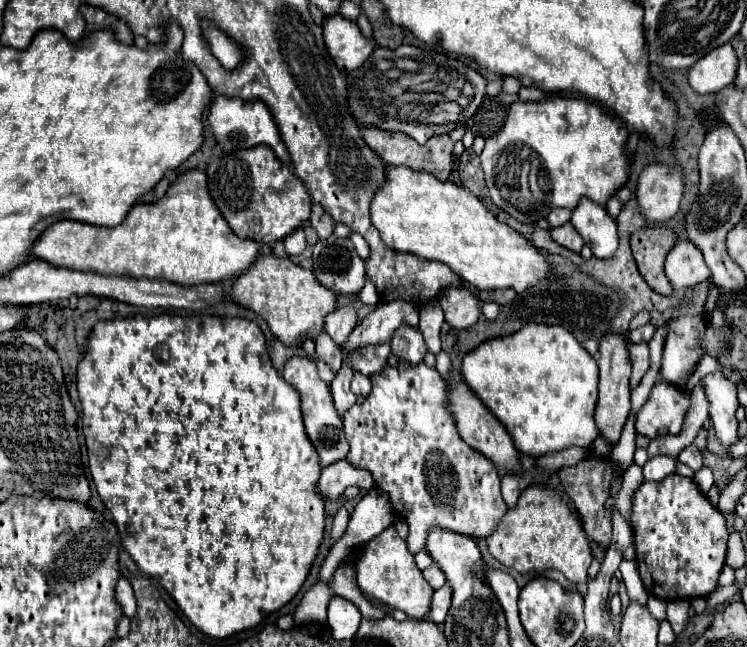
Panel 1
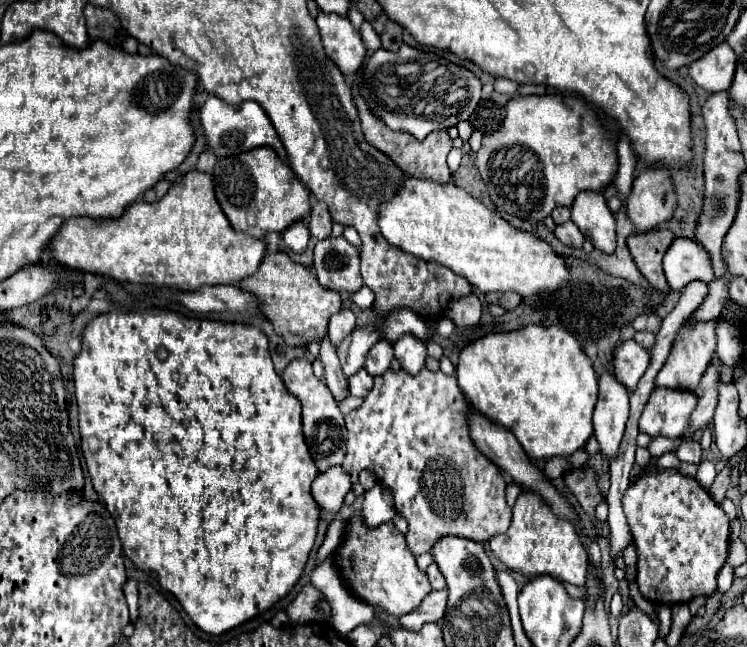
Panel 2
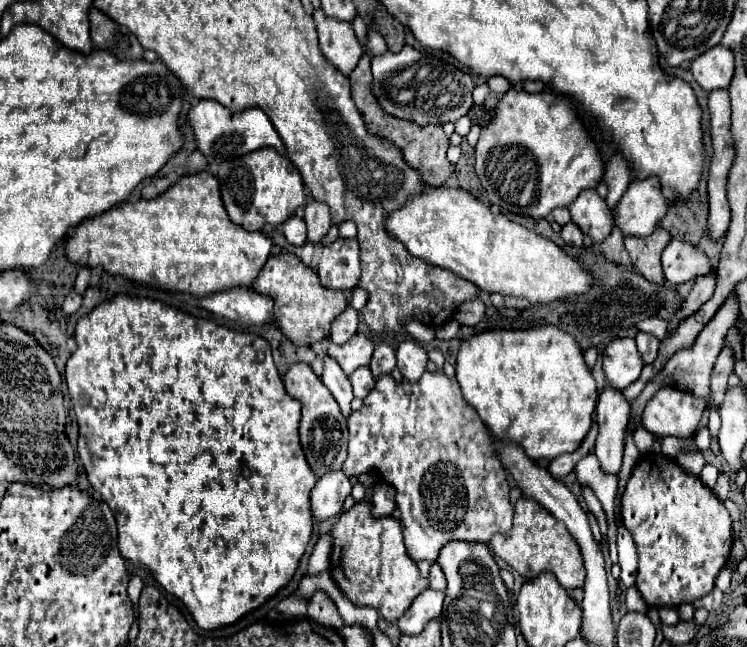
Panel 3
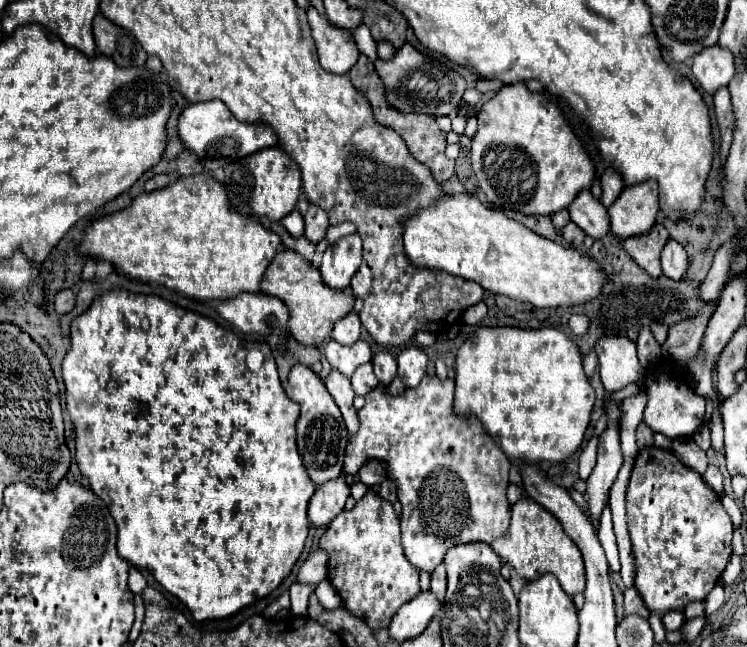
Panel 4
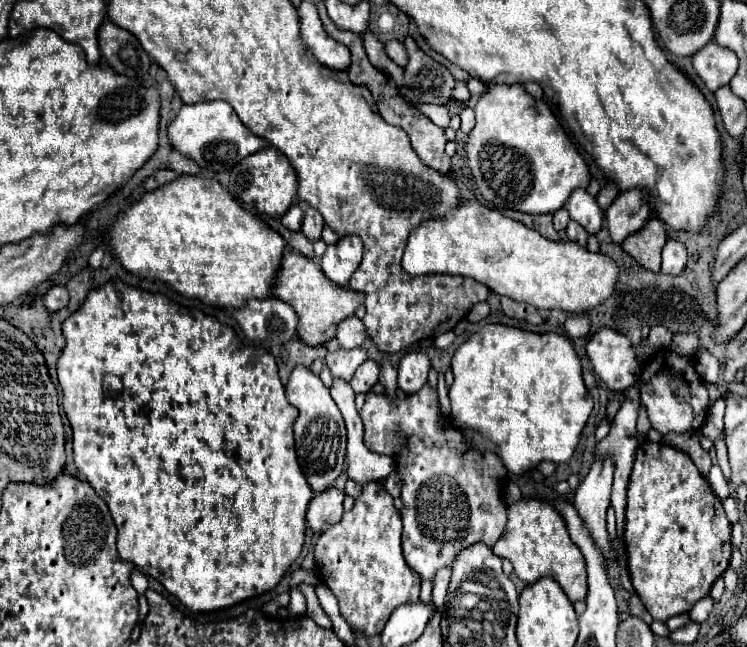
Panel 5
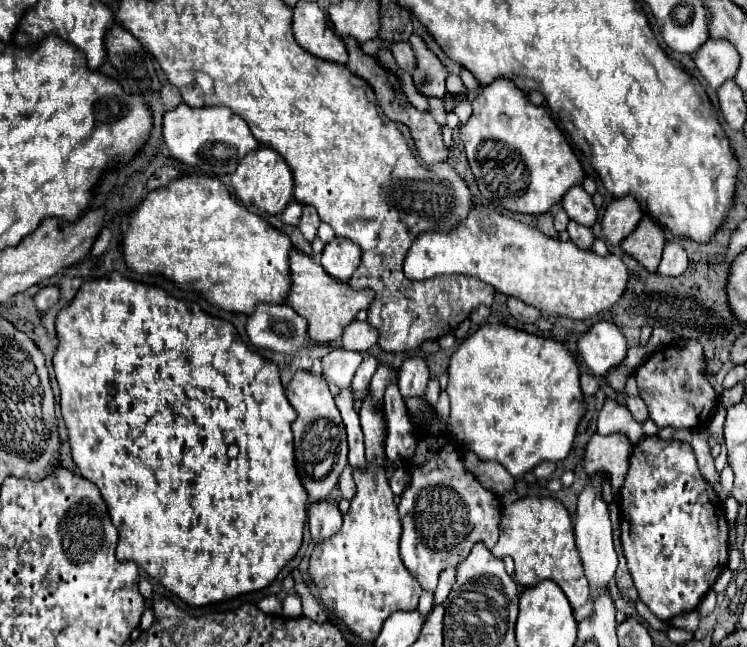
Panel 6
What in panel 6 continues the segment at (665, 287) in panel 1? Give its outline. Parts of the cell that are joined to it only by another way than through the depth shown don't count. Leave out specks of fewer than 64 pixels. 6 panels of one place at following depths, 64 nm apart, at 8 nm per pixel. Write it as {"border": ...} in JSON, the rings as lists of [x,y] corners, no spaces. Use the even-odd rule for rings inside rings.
{"border":[[[644,216],[638,228],[622,242],[622,250],[636,258],[644,268],[648,268],[648,272],[656,272],[662,258],[664,242],[664,228],[650,216]]]}

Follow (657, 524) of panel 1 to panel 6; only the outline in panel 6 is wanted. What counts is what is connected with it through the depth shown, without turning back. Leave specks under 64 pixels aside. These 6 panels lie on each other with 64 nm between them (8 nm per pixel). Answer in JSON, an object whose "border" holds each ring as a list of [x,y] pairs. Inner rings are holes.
{"border":[[[652,436],[634,446],[630,470],[622,488],[620,528],[622,548],[632,582],[640,600],[658,620],[666,622],[678,614],[696,610],[700,600],[706,596],[728,564],[728,521],[722,501],[700,474],[690,444],[666,442],[658,436]]]}

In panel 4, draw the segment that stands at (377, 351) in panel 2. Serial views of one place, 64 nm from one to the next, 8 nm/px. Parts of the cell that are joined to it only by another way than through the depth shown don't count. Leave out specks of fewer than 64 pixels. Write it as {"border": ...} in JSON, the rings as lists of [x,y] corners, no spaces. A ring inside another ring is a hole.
{"border":[[[388,350],[376,352],[374,360],[372,360],[372,366],[374,366],[376,378],[384,384],[390,384],[392,378],[396,376],[396,358]]]}

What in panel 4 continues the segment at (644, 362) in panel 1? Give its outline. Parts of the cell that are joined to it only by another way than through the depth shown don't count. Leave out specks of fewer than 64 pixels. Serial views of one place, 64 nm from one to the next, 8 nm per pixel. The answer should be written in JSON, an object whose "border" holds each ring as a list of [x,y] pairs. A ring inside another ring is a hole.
{"border":[[[602,336],[594,350],[598,354],[602,384],[610,394],[636,382],[644,374],[636,356],[636,344],[630,338]]]}

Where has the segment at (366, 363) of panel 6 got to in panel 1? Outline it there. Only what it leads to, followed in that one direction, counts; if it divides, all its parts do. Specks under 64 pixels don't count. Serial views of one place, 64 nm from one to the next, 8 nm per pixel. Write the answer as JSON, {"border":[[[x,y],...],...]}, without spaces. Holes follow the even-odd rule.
{"border":[[[356,374],[354,378],[352,378],[352,392],[356,394],[356,396],[368,396],[368,392],[370,392],[370,378],[368,376],[360,376],[360,374]]]}

